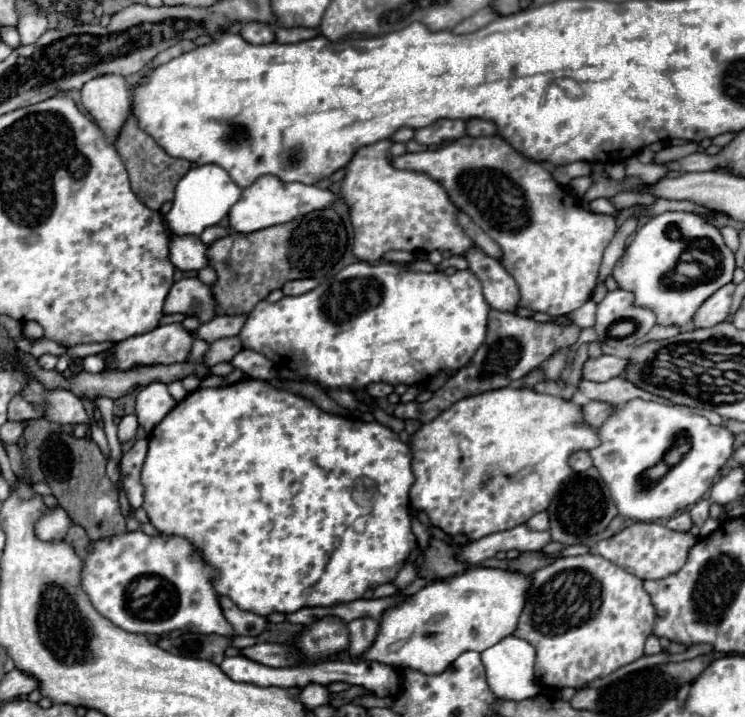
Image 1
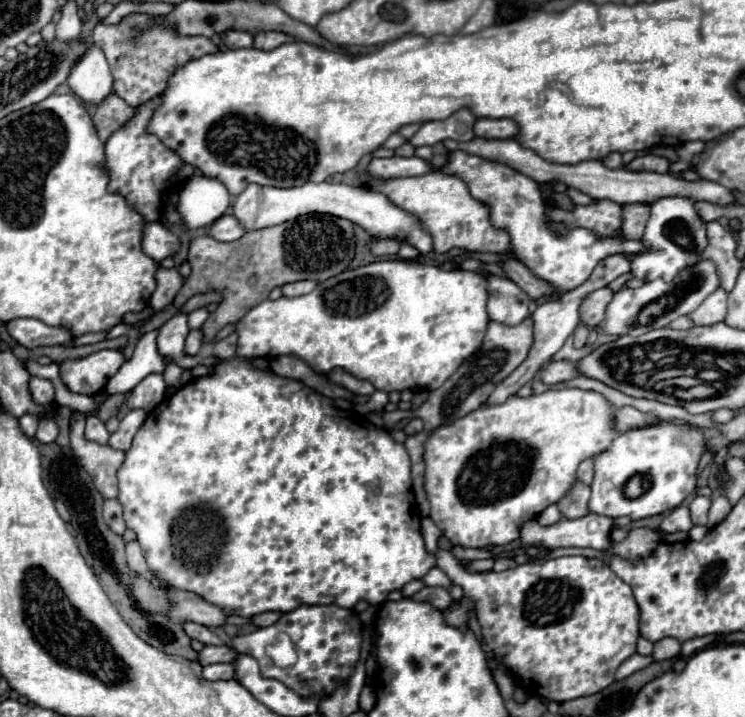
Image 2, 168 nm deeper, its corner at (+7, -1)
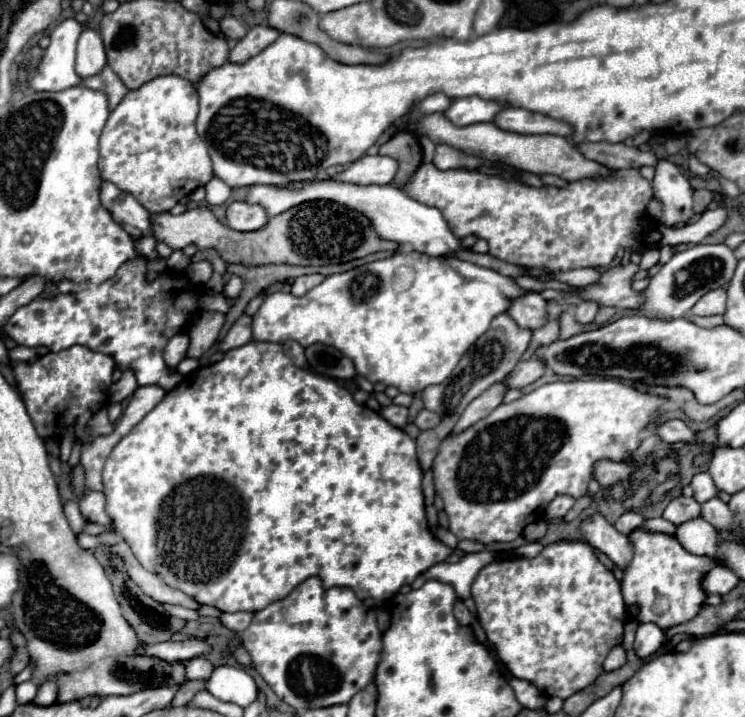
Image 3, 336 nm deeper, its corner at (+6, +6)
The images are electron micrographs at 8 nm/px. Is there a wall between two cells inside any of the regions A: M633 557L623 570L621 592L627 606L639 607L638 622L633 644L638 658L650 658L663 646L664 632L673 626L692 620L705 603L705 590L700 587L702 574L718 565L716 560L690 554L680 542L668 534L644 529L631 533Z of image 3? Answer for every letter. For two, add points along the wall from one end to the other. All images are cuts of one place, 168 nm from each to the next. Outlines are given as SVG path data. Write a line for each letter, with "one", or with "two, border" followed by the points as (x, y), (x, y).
A: two, border (640, 623), (653, 622), (664, 631)

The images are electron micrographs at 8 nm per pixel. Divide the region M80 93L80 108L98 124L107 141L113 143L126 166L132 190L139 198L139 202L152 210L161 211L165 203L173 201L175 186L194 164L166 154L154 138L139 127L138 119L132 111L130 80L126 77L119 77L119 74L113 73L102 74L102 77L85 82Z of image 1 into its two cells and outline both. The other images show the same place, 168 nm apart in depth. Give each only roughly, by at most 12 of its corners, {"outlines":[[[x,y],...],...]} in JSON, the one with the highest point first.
{"outlines":[[[130,80],[85,82],[80,108],[113,143],[132,110]],[[131,110],[113,146],[139,202],[161,211],[194,166]]]}

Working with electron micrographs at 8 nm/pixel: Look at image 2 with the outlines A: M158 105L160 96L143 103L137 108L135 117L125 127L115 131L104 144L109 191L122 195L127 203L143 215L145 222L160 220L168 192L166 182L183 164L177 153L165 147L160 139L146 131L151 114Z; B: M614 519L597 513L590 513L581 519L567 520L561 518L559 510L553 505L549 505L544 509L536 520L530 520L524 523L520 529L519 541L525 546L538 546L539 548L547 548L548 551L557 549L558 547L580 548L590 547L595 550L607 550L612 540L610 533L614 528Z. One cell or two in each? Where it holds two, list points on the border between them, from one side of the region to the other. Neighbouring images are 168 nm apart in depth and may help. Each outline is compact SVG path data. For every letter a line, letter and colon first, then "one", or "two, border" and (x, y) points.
A: one
B: two, border (536, 519), (544, 525), (552, 524), (562, 519)

